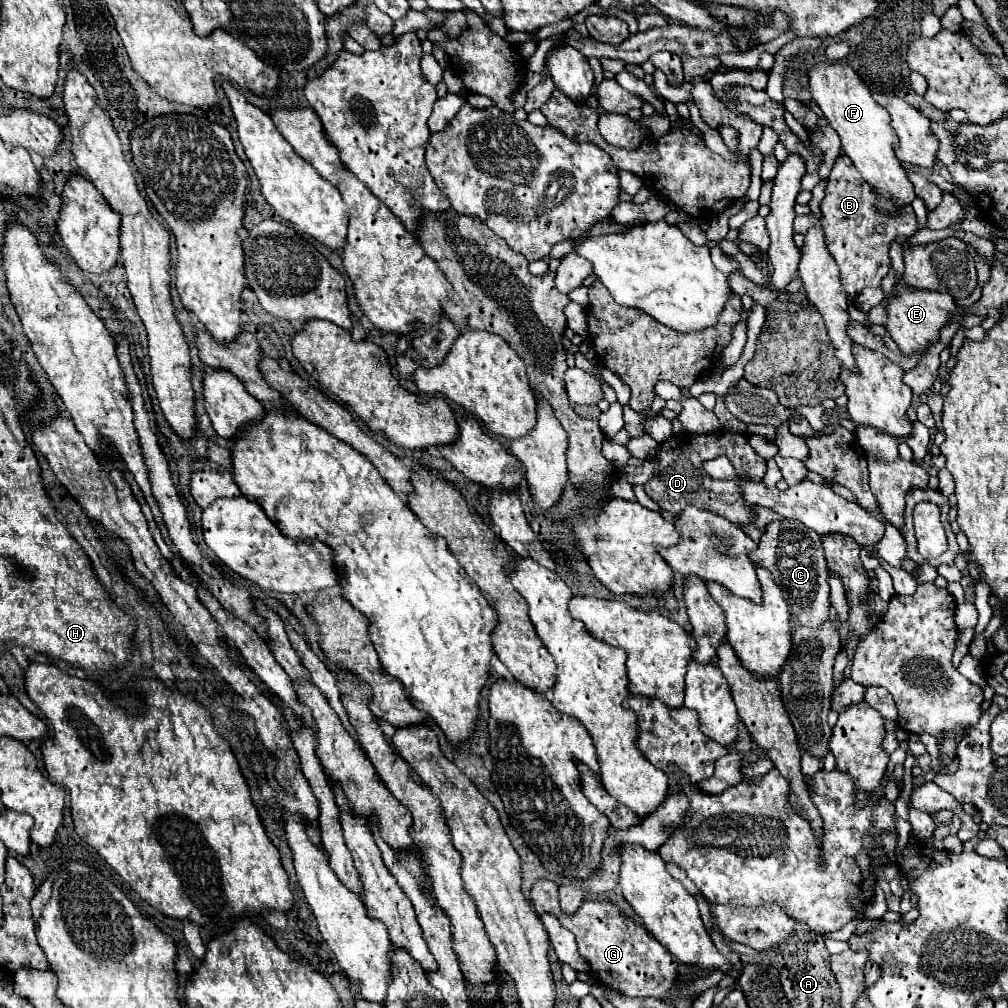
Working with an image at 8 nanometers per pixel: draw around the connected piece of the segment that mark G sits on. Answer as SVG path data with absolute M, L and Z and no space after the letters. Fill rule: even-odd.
M539 878L531 888L533 908L539 914L553 914L577 938L579 954L589 962L591 980L603 988L611 988L625 996L653 996L663 998L679 982L679 970L673 956L659 944L641 924L627 918L623 910L611 902L583 902L579 912L567 916L559 908L559 886L551 880Z

